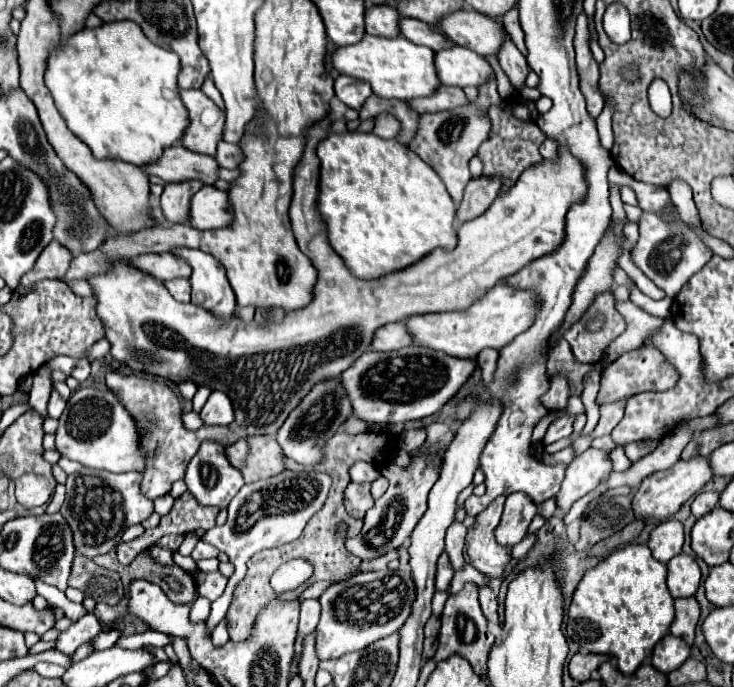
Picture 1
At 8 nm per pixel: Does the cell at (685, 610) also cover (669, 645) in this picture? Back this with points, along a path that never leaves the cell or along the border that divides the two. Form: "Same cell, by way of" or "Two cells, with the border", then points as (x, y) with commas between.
Two cells, with the border (669, 633), (671, 635), (677, 636), (679, 639), (685, 640), (686, 644), (689, 644), (689, 647), (692, 648)

